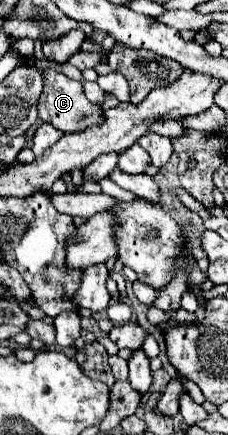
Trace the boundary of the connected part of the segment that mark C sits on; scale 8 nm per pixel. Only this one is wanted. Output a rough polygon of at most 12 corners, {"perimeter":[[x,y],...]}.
{"perimeter":[[43,71],[39,119],[63,133],[103,123],[81,81]]}

